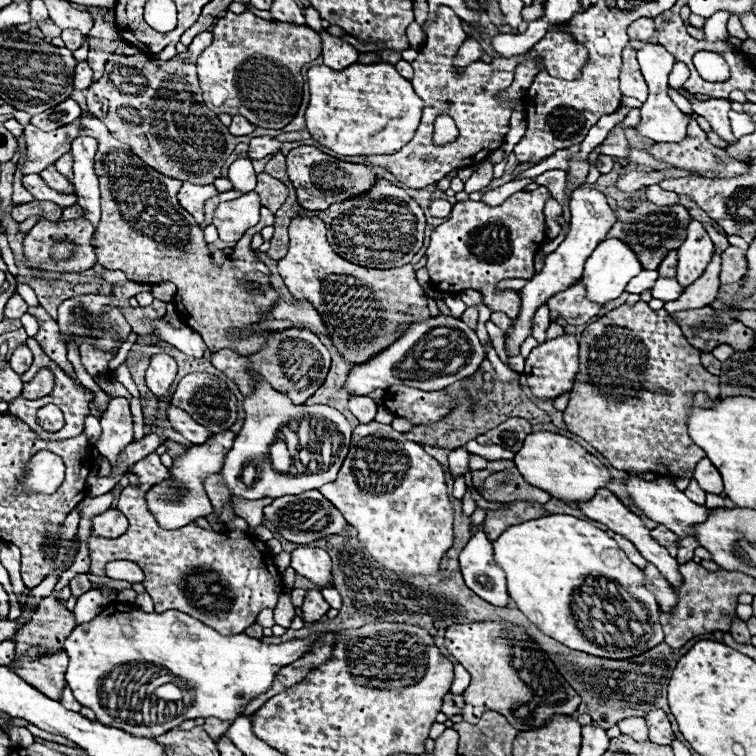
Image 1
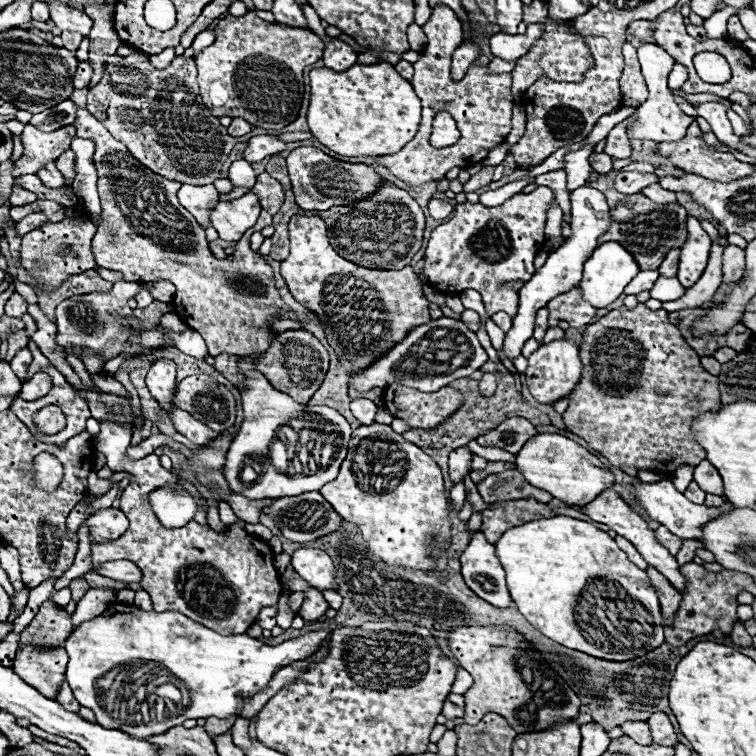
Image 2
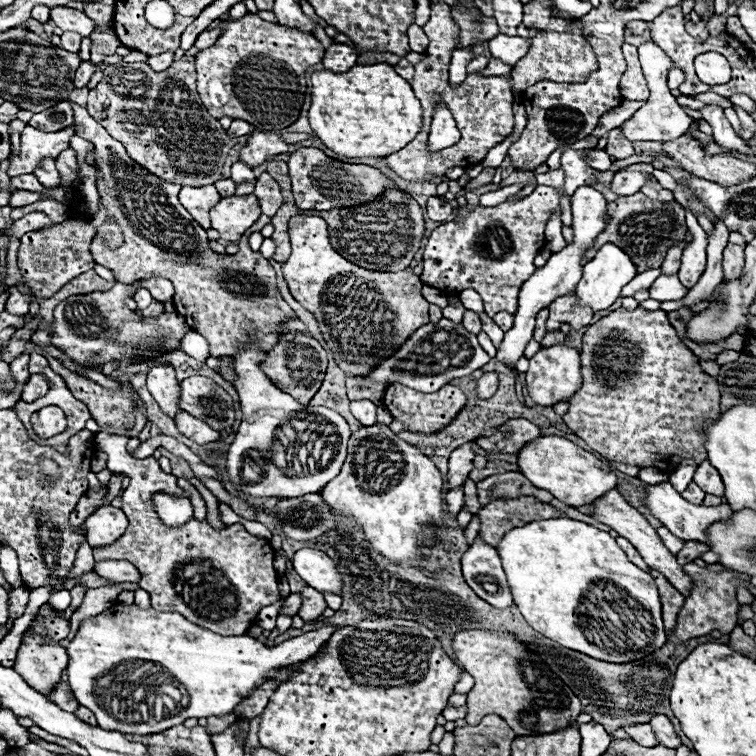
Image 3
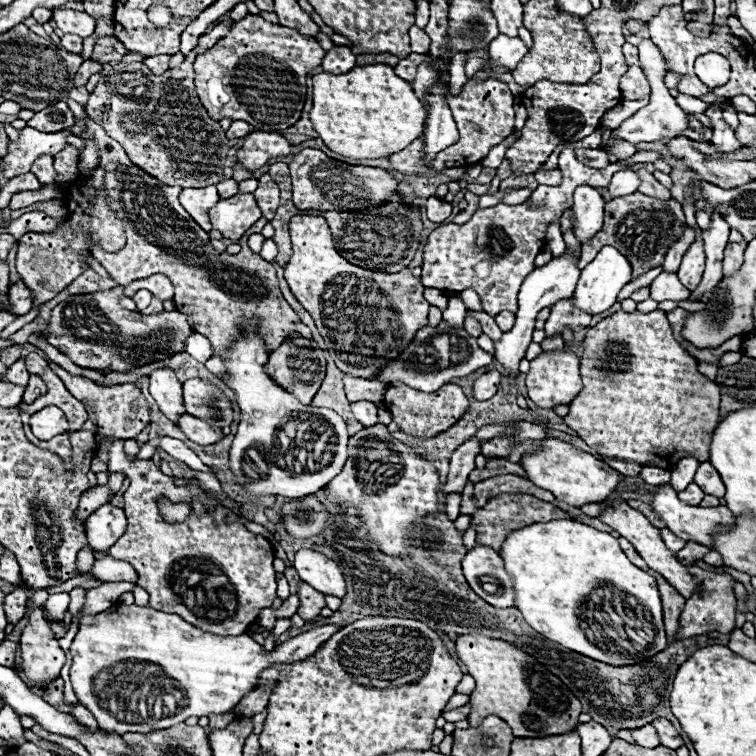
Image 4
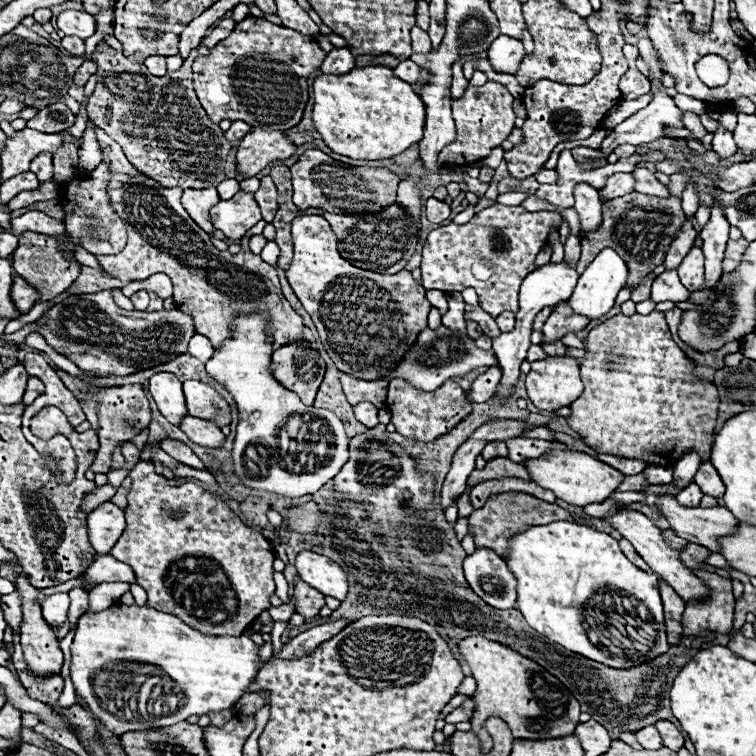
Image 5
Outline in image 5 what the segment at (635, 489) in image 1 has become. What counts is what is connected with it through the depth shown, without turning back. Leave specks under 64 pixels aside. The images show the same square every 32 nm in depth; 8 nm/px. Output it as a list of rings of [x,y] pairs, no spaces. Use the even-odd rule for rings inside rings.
[[[672,494],[658,496],[656,506],[668,520],[670,530],[688,542],[706,546],[712,552],[718,552],[718,536],[728,536],[738,524],[732,512],[724,506],[690,508],[682,506]]]

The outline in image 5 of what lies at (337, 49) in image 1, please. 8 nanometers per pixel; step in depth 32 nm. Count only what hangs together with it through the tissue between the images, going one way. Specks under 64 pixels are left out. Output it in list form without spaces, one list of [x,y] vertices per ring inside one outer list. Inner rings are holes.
[[[332,48],[322,62],[322,74],[346,74],[354,68],[354,56],[348,48]]]

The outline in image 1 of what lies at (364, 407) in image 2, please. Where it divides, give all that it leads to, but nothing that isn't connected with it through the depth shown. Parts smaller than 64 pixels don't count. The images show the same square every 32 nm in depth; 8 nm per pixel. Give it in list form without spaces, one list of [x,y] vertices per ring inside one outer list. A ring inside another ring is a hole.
[[[352,396],[350,398],[350,412],[364,424],[374,420],[376,402],[370,396]]]

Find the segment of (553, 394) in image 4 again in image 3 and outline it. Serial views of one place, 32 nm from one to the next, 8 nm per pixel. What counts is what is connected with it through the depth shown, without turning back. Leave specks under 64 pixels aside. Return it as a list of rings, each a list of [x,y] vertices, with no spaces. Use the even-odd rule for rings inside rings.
[[[554,344],[550,348],[540,348],[530,358],[530,368],[526,372],[526,386],[532,400],[540,406],[554,406],[556,402],[570,400],[570,396],[580,388],[580,356],[570,344]]]

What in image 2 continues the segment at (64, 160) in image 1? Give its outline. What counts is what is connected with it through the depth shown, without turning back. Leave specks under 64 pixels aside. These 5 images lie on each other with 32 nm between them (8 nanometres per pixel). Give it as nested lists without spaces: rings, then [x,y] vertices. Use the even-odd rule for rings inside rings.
[[[71,150],[64,152],[64,154],[62,154],[60,158],[58,158],[58,160],[55,161],[55,164],[59,172],[64,176],[66,184],[71,185],[75,177],[74,153]]]

